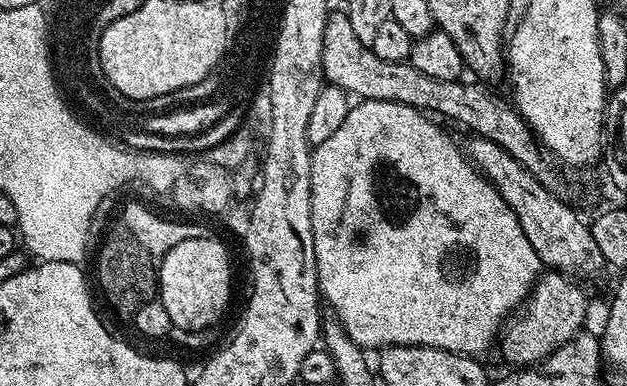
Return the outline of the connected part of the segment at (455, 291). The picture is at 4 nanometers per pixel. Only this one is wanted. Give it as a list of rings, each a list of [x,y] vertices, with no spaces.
[[[359,100],[332,136],[324,139],[324,143],[313,146],[310,155],[310,198],[318,264],[318,291],[321,300],[334,308],[331,309],[333,316],[338,318],[344,331],[348,331],[350,338],[361,345],[363,350],[381,351],[392,345],[423,345],[453,353],[482,355],[493,341],[495,344],[507,318],[530,296],[530,290],[534,288],[534,282],[538,280],[544,266],[532,243],[528,243],[528,235],[524,235],[512,207],[508,207],[496,187],[470,164],[460,145],[437,125],[439,122],[429,119],[434,120],[425,112],[398,101]]]

